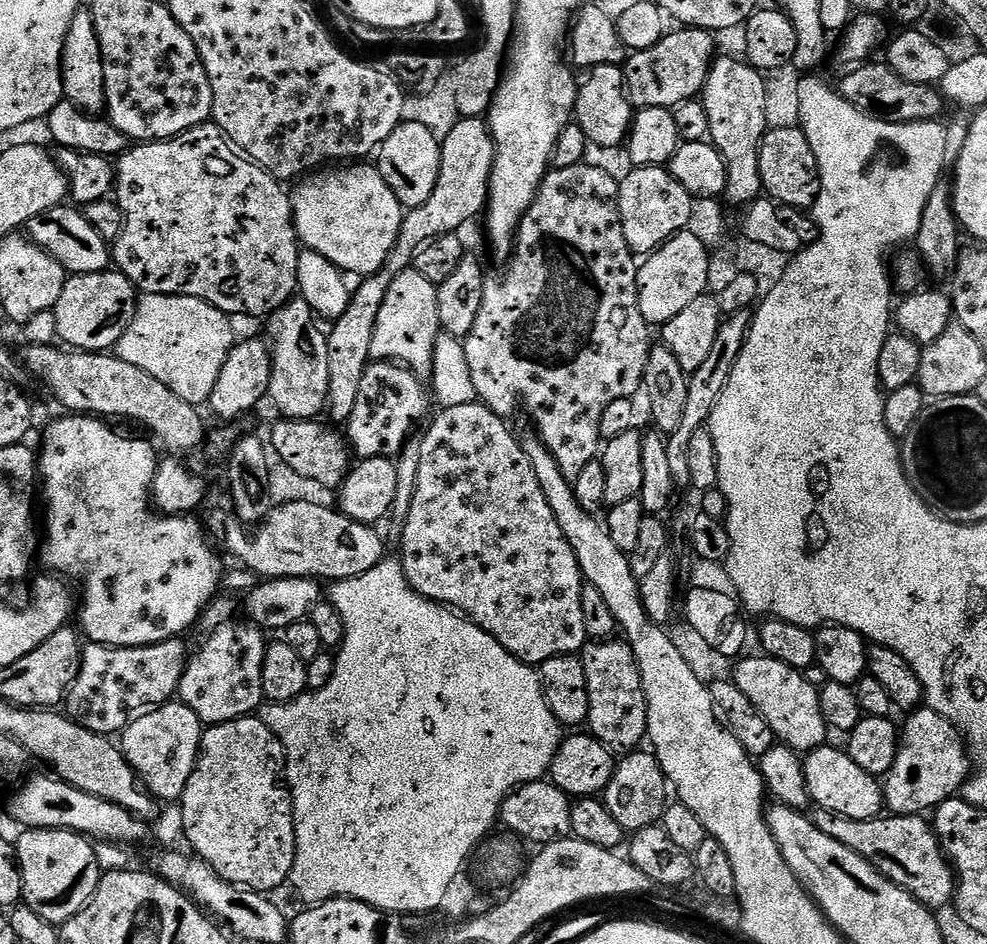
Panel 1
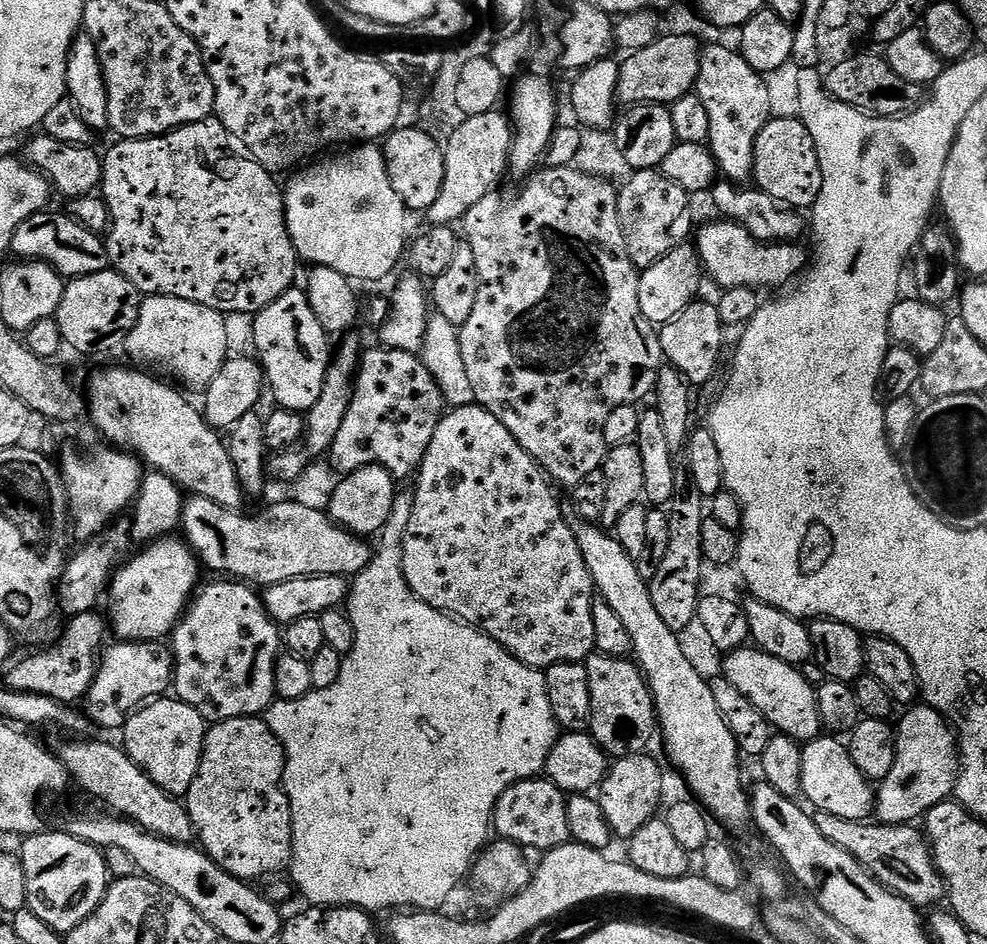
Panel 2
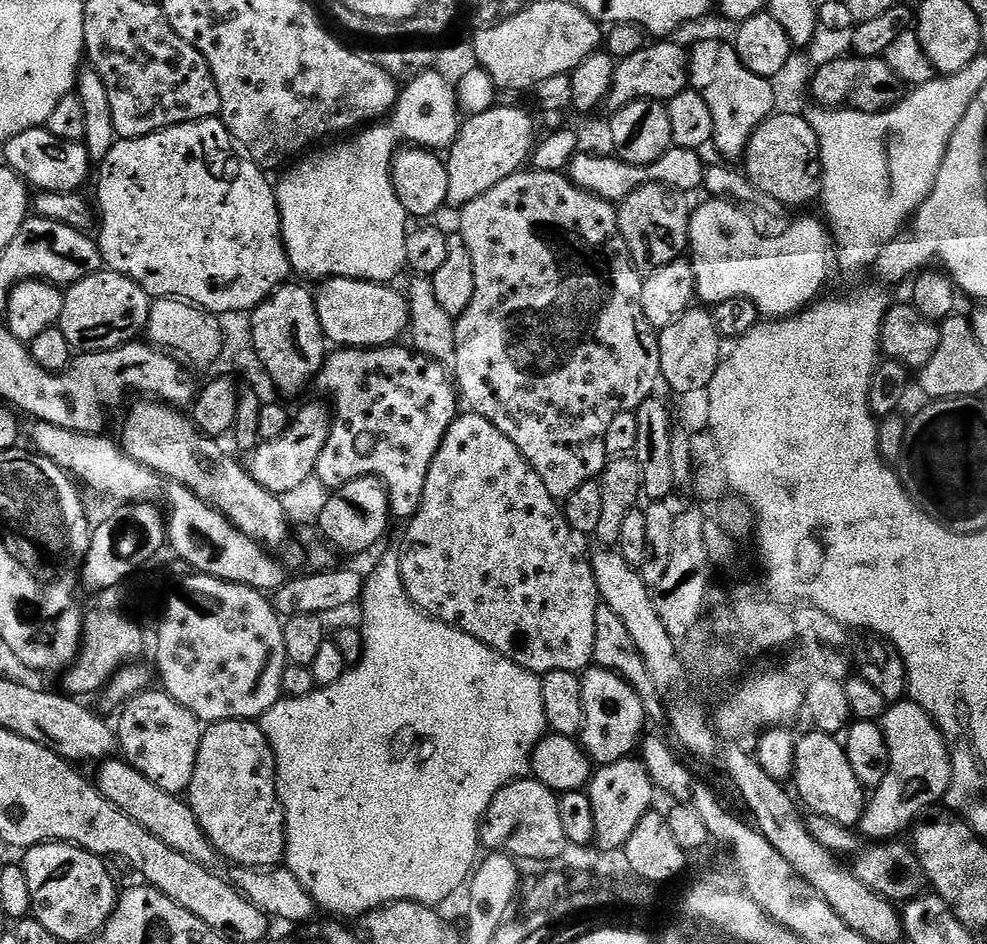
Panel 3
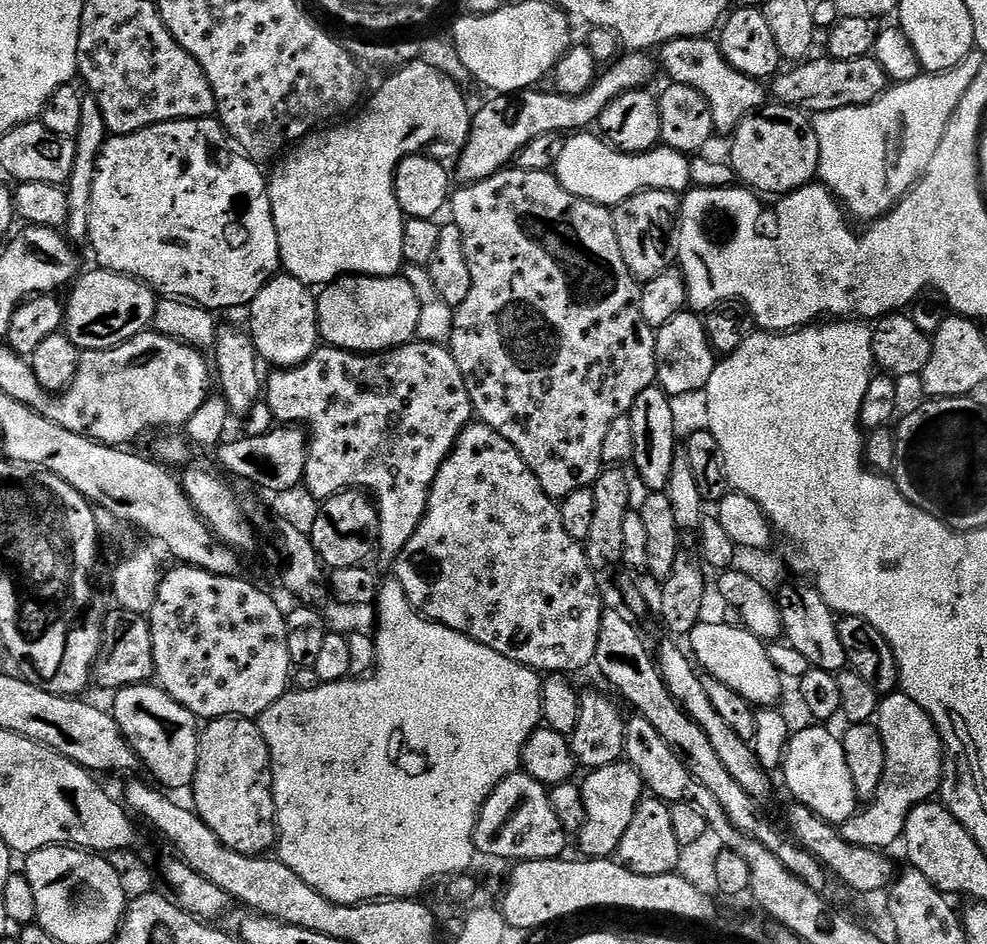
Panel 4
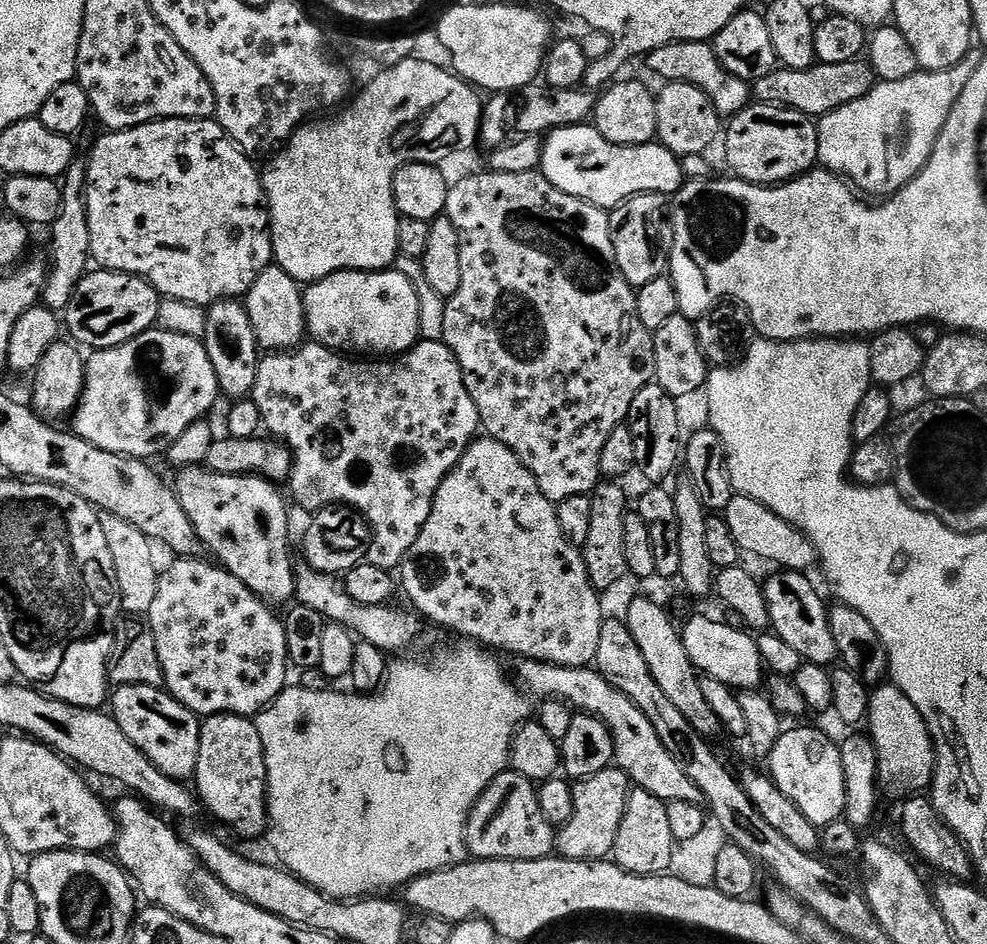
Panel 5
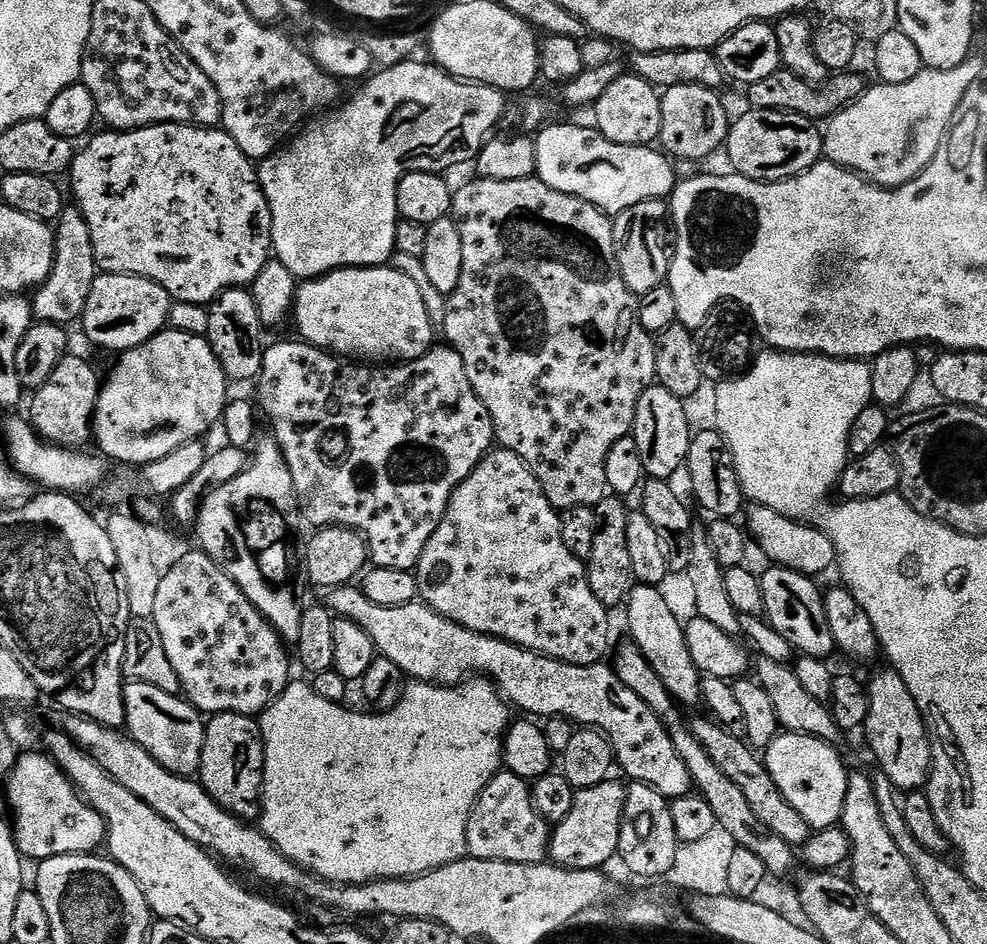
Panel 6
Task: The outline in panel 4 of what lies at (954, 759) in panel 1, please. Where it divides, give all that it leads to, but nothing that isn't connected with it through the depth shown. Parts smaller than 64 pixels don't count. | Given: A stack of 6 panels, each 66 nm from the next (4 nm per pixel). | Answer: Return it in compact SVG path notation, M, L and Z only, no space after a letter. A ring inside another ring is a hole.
M897 690L885 695L877 706L874 723L880 732L882 746L886 754L886 766L882 774L882 782L878 786L874 799L867 805L867 808L869 808L864 820L860 820L861 818L847 820L845 824L839 825L839 829L840 836L846 838L846 842L850 842L854 846L888 850L888 847L895 840L897 843L903 837L904 823L910 814L910 810L914 810L914 806L919 804L929 803L939 793L940 779L944 777L944 758L946 753L940 733L936 731L936 724L926 714L926 710L922 710L922 706L918 706L918 702L910 699L905 692Z

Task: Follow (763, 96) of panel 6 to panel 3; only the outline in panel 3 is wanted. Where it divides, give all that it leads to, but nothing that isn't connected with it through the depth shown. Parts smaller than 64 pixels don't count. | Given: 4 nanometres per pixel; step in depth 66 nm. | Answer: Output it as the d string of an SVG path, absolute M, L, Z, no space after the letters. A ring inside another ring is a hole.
M847 54L841 60L828 60L820 69L813 71L810 76L810 96L819 107L834 108L837 110L851 110L854 112L884 112L887 108L893 108L900 103L906 95L906 85L894 70L890 70L888 61L876 57L862 57L855 54Z

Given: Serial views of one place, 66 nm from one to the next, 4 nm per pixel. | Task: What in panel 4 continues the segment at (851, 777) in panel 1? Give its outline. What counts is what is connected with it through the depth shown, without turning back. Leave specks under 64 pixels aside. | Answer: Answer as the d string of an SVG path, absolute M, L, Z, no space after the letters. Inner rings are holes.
M812 726L801 732L791 733L788 749L784 752L784 784L791 798L797 804L805 804L814 814L818 814L827 824L837 826L857 815L858 797L854 778L850 778L850 766L846 766L844 742L839 735L827 732L827 727Z

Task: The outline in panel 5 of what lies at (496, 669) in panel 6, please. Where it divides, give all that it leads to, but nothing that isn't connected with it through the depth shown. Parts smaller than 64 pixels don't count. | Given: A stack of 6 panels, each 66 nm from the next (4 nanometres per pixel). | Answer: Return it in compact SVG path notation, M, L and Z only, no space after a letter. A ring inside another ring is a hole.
M304 566L299 569L296 578L296 595L295 599L299 603L310 606L310 610L322 614L322 618L327 620L330 624L341 624L350 629L363 643L370 646L378 646L386 654L393 654L392 652L400 652L396 654L404 654L408 647L415 642L420 636L420 624L422 620L415 611L407 610L403 612L400 608L392 608L388 604L379 604L378 606L366 606L362 602L354 602L354 598L350 598L348 593L348 585L343 579L335 576L325 576L323 572L315 572L313 568ZM523 658L517 659L515 664L515 679L518 681L519 687L529 697L541 696L539 699L544 702L562 700L575 709L577 713L597 716L608 727L616 743L615 763L620 769L628 773L637 789L654 794L665 802L677 800L678 802L700 804L704 800L702 790L698 790L698 786L694 786L694 782L684 773L682 766L670 754L670 750L666 750L666 746L662 746L662 738L658 738L658 730L654 730L654 726L650 726L650 718L646 718L646 714L642 714L642 710L638 710L638 706L634 706L634 702L630 702L630 698L626 698L626 694L622 694L622 690L610 686L610 682L606 682L604 675L597 672L595 667L563 668L557 664L547 664L541 660L525 660Z

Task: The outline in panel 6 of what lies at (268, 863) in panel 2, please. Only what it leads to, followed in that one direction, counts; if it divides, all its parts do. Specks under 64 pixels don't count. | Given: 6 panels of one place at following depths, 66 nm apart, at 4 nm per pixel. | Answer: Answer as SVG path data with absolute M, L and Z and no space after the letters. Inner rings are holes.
M220 712L207 721L198 779L227 812L245 822L257 819L264 787L264 741L253 717Z

